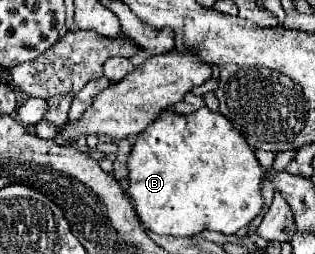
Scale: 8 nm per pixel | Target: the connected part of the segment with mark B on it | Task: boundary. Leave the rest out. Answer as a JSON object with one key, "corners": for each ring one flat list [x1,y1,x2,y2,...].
{"corners":[[207,106,191,112,191,114,177,114,173,112,171,108,169,110,163,110,159,112,157,120,153,120,141,134,137,134,135,142,133,142,133,148,127,156,127,196,131,198,131,204,141,220,141,224,149,230,149,232,155,232,155,234,171,234,171,236,193,236,201,230,217,230,217,232,223,232,223,234,235,234,239,228,243,228,245,224,249,224,263,208,263,198,261,198,261,166,259,166,259,160,255,158,255,152,249,148,249,144,243,140,243,136,239,136,239,132,235,132,235,128,231,126,231,122,221,116,219,112,211,112]]}

